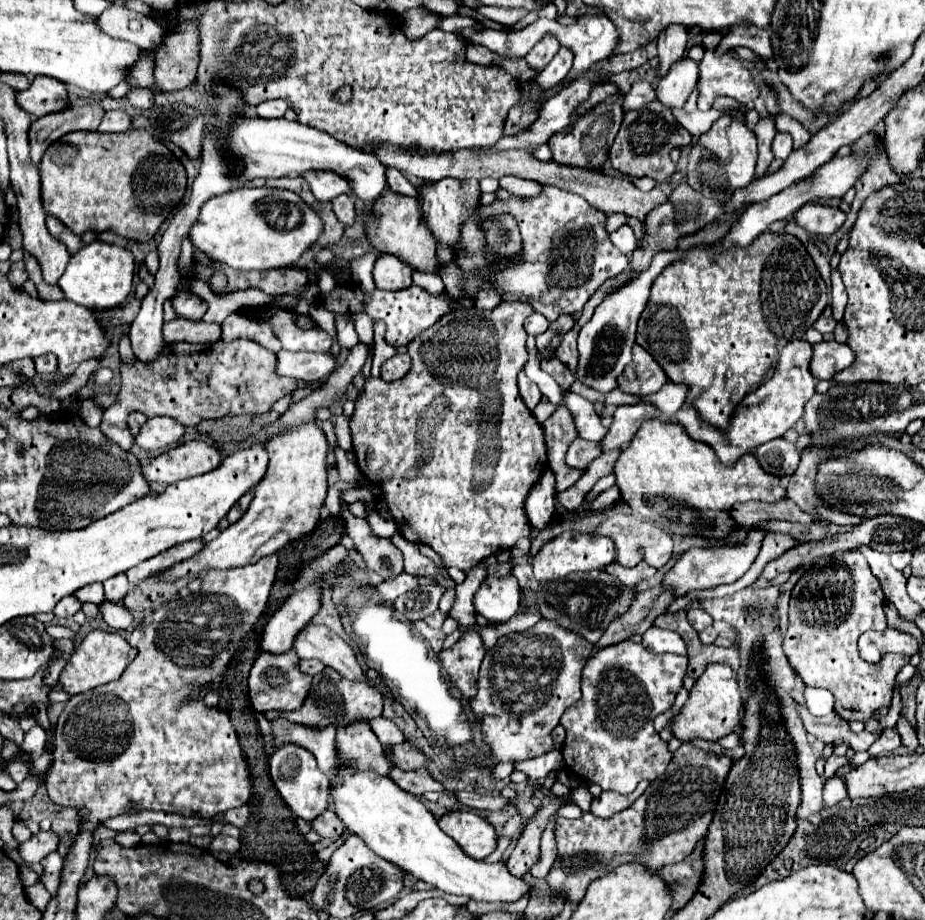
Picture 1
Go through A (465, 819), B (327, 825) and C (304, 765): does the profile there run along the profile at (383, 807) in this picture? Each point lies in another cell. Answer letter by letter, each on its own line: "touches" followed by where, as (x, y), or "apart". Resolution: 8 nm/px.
A: touches (457, 843)
B: touches (337, 816)
C: touches (330, 794)

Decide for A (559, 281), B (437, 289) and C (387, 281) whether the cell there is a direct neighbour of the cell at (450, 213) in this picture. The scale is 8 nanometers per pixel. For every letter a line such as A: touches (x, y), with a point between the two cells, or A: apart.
A: touches (464, 224)
B: apart
C: apart

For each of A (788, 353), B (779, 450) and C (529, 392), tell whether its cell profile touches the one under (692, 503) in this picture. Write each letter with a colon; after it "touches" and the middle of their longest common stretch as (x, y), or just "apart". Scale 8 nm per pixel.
A: touches (709, 446)
B: touches (764, 468)
C: apart

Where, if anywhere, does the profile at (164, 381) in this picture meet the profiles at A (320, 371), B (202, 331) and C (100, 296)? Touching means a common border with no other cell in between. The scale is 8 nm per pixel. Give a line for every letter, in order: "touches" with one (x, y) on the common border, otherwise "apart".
A: touches (283, 375)
B: touches (192, 342)
C: apart

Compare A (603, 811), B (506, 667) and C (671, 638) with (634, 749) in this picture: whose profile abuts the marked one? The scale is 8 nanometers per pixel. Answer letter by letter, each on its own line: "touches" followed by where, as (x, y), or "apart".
A: touches (627, 793)
B: touches (580, 688)
C: touches (661, 653)

